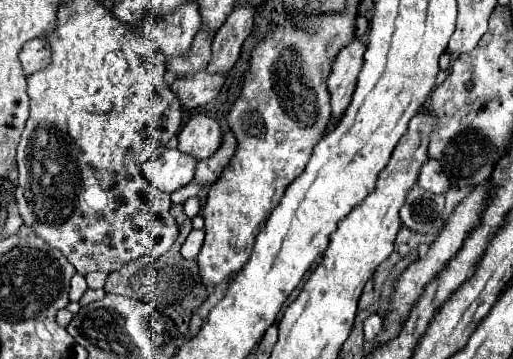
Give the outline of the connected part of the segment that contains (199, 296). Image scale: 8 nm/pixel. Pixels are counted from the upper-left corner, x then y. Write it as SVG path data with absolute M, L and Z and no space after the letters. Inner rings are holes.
M171 205L171 215L175 217L177 227L179 227L179 237L173 243L171 251L167 251L167 255L161 255L159 259L151 259L151 255L145 255L145 257L133 259L131 263L125 263L119 271L115 271L107 277L107 283L103 289L107 293L119 293L119 295L125 295L125 297L153 305L155 309L159 309L161 313L165 313L167 317L173 319L173 323L177 325L181 335L187 335L191 313L195 307L199 307L207 299L209 291L207 291L207 285L203 283L203 279L199 275L197 261L183 259L179 253L181 243L185 241L185 237L191 231L191 219L183 213L183 205Z

